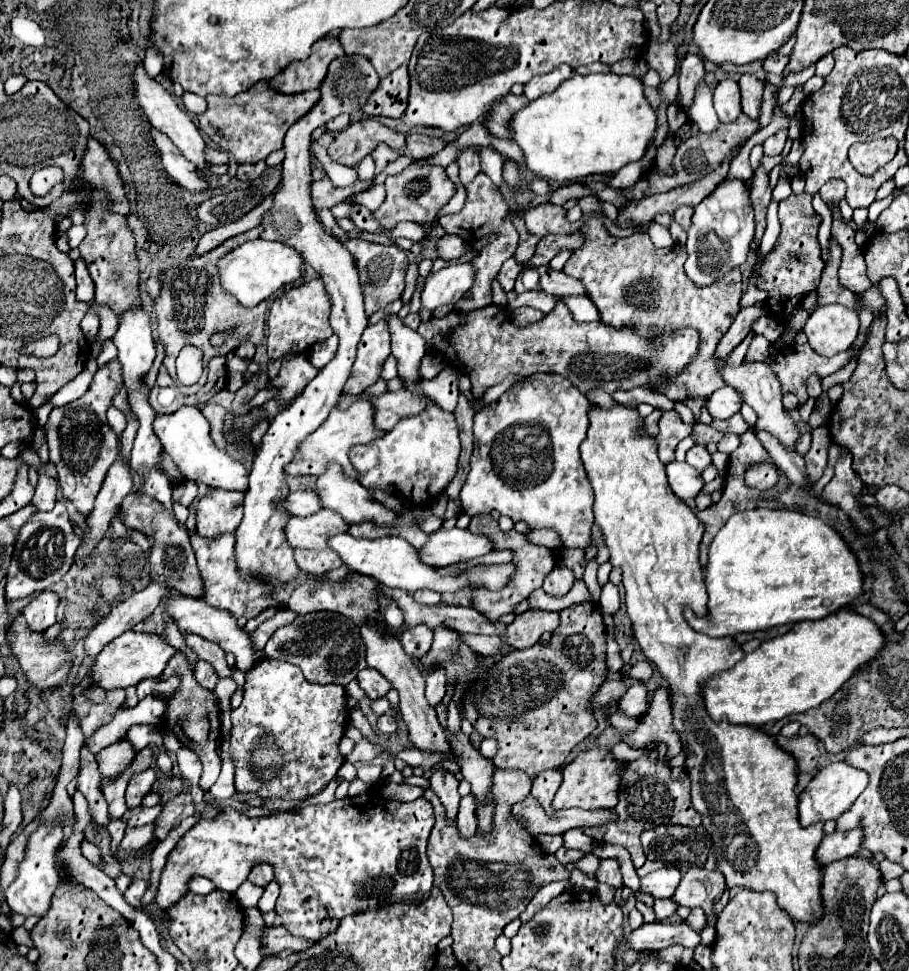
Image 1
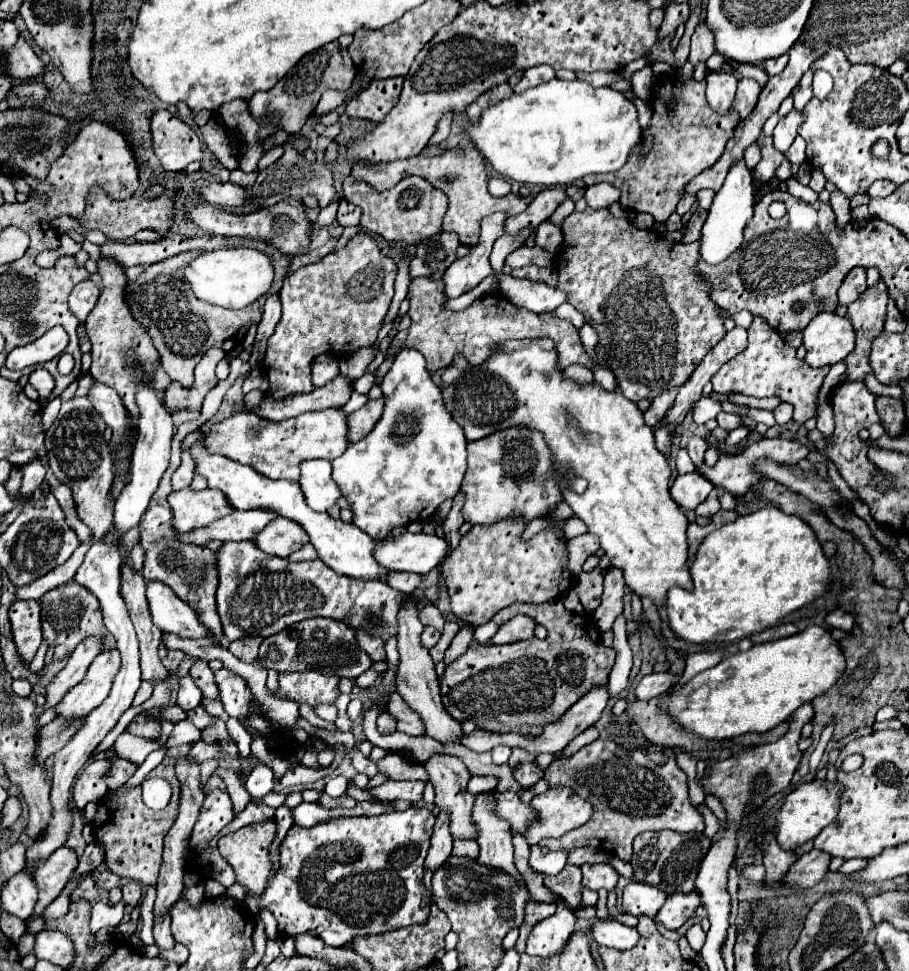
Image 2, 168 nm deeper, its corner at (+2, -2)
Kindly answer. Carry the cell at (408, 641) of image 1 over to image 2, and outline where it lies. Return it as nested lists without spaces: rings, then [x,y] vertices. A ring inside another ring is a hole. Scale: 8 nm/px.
[[[424,627],[422,635],[420,635],[420,643],[426,647],[426,649],[432,649],[440,639],[440,631],[434,629],[434,627]]]

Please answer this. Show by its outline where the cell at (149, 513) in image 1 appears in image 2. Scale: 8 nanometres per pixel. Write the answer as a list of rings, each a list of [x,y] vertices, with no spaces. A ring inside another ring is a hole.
[[[228,357],[228,363],[230,363],[230,375],[228,379],[220,381],[204,399],[204,405],[202,405],[202,415],[198,420],[186,422],[180,425],[174,434],[172,439],[172,449],[170,456],[170,465],[165,471],[160,481],[160,487],[158,491],[150,499],[150,505],[146,509],[146,513],[142,515],[142,521],[140,521],[140,545],[144,547],[146,551],[146,559],[144,559],[144,569],[142,569],[142,575],[146,579],[146,583],[150,581],[160,581],[164,585],[168,585],[182,601],[190,603],[196,611],[198,611],[198,617],[200,621],[208,627],[208,631],[214,635],[214,643],[220,643],[222,639],[222,625],[220,625],[220,619],[218,619],[218,613],[216,613],[216,601],[214,601],[214,593],[216,593],[216,585],[218,585],[218,573],[216,573],[216,555],[214,551],[206,549],[206,547],[198,547],[194,543],[182,543],[178,539],[178,531],[174,531],[174,515],[170,511],[170,505],[166,503],[166,497],[170,495],[171,477],[175,470],[181,463],[181,445],[180,443],[189,433],[198,430],[204,421],[208,421],[212,415],[216,415],[220,403],[222,403],[222,397],[224,393],[232,387],[232,383],[240,377],[240,375],[246,375],[250,371],[250,365],[240,361],[238,357]]]

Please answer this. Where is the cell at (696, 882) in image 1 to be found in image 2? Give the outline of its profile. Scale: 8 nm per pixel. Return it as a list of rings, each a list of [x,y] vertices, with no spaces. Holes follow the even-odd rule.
[[[690,891],[686,895],[670,895],[662,909],[658,911],[656,919],[666,927],[666,929],[678,929],[680,925],[686,923],[686,919],[700,907],[700,899],[696,891]]]

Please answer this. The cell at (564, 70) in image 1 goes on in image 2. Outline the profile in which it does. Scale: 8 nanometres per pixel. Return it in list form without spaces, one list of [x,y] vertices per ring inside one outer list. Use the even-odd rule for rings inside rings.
[[[538,65],[538,67],[532,67],[524,73],[524,77],[520,79],[520,83],[514,87],[514,93],[524,93],[526,89],[530,87],[536,87],[538,83],[546,83],[550,79],[556,77],[556,71],[550,67],[550,65]]]

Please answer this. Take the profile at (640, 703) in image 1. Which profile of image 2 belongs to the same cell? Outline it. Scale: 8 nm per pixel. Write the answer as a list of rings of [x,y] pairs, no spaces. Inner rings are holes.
[[[670,671],[644,675],[634,689],[634,697],[640,699],[640,701],[650,701],[652,697],[662,695],[664,691],[668,691],[676,681],[678,681],[678,677],[674,677]]]

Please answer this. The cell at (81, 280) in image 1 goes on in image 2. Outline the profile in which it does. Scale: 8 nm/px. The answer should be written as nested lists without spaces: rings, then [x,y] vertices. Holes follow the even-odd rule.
[[[84,279],[84,281],[78,283],[78,285],[74,287],[74,291],[70,293],[70,299],[68,299],[70,311],[74,311],[74,315],[84,323],[86,315],[92,311],[94,303],[98,301],[98,295],[100,295],[98,285],[96,285],[92,279]]]

